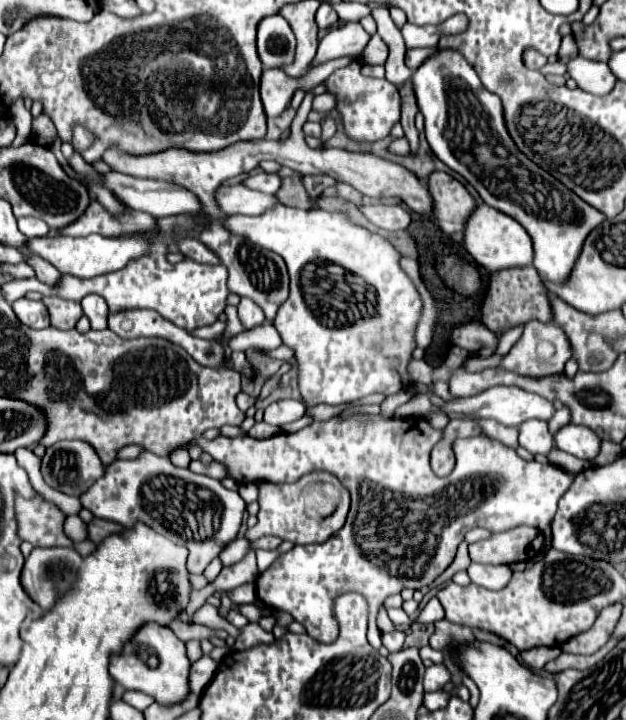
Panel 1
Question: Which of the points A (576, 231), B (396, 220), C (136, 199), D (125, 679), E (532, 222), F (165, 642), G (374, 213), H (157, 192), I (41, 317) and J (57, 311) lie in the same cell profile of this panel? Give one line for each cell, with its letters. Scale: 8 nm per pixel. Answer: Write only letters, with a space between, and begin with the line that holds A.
A E
B G
C H
D F
I
J

